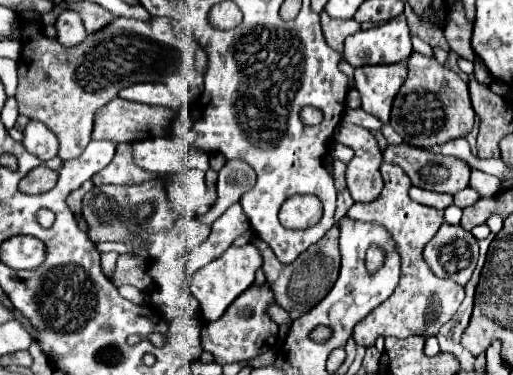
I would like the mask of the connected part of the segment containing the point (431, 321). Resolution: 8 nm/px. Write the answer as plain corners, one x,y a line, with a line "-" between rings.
383,162
381,174
383,174
385,186
379,198
367,204
357,202
349,208
347,214
361,222
377,222
391,234
395,242
395,250
401,258
401,276
399,276
395,294
391,294
387,302
381,302
375,310
371,310
371,314
367,314
355,326
353,338
357,344
363,344
363,346
373,346
379,336
395,336
395,338
407,338
411,334
423,334
425,338
435,336
439,328
455,314
455,310
465,298
465,290
457,282
447,282
447,278
445,280
437,278
421,258
423,246
437,234
439,226
443,224
443,214
435,208
417,204
409,198
407,192
413,184
399,166

